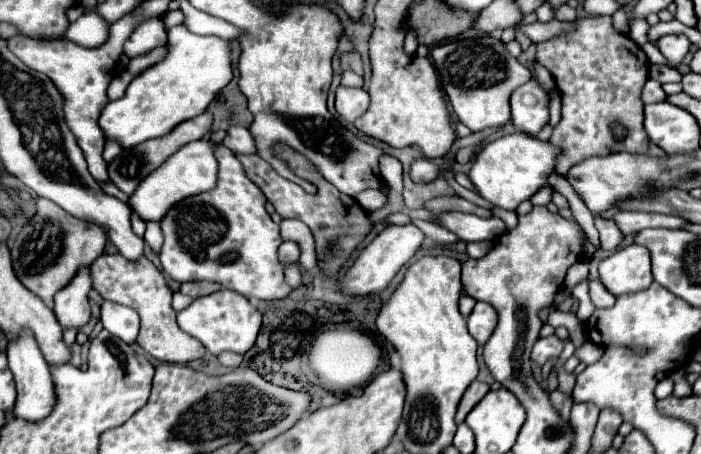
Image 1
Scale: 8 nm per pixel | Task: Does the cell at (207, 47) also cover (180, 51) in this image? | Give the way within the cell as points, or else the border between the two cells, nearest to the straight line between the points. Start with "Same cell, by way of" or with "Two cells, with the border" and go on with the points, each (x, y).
Same cell, by way of (194, 46)

